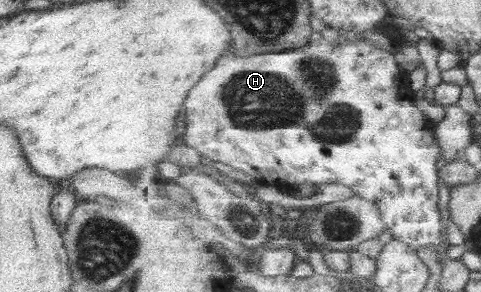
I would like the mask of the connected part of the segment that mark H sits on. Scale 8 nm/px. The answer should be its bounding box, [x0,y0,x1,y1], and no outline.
[184,35,444,250]

